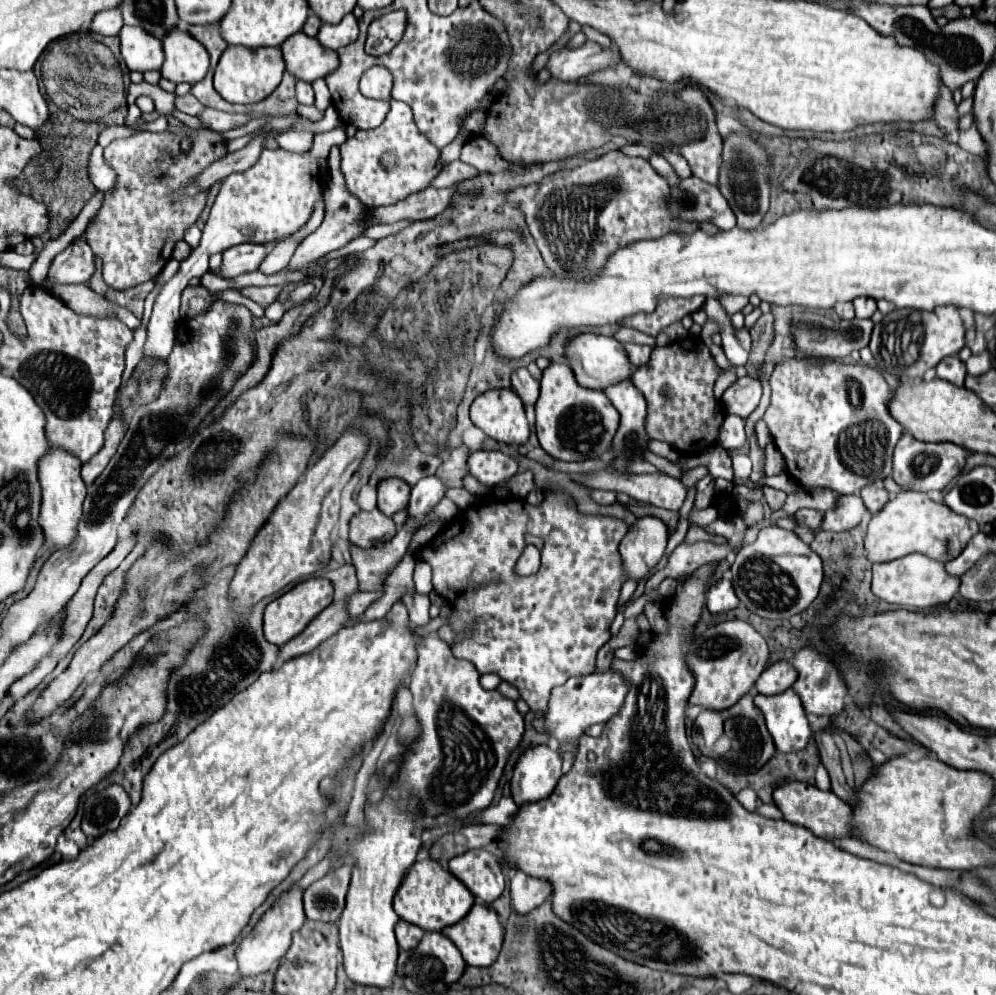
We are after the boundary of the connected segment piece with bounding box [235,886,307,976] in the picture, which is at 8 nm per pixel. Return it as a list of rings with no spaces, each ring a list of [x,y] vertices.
[[[293,886],[289,892],[279,896],[279,900],[273,904],[273,908],[263,914],[263,918],[255,924],[255,928],[237,946],[235,960],[239,964],[239,974],[241,976],[257,976],[257,974],[271,970],[285,956],[285,952],[291,944],[293,932],[299,930],[305,920],[307,920],[307,916],[303,912],[303,890]]]

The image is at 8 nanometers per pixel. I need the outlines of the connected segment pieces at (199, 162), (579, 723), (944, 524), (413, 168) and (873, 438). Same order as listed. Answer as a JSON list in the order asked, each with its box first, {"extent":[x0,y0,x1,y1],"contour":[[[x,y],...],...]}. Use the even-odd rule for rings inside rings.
[{"extent":[85,126,227,290],"contour":[[[183,126],[179,130],[167,128],[165,132],[143,130],[129,138],[113,140],[105,148],[105,162],[115,170],[117,182],[105,194],[103,206],[101,206],[99,214],[91,220],[91,224],[85,232],[85,238],[93,250],[93,254],[103,260],[103,278],[111,288],[125,290],[125,288],[137,286],[141,282],[153,280],[163,270],[165,262],[171,258],[173,246],[179,240],[183,240],[185,230],[189,230],[195,224],[195,220],[201,216],[205,202],[207,202],[207,190],[199,192],[195,198],[177,198],[179,190],[187,188],[199,176],[199,172],[203,172],[209,164],[213,164],[215,160],[221,160],[223,156],[227,156],[227,140],[219,132],[191,130],[187,126]],[[185,136],[191,140],[189,152],[183,152],[179,148],[179,142]]]},{"extent":[545,672,627,744],"contour":[[[595,672],[587,676],[577,676],[551,690],[551,698],[545,710],[545,734],[557,744],[571,744],[593,724],[605,724],[615,712],[619,712],[627,696],[627,684],[617,672]]]},{"extent":[865,484,979,562],"contour":[[[949,484],[943,490],[917,492],[903,490],[895,498],[891,498],[869,522],[865,536],[865,552],[871,562],[887,562],[899,556],[907,556],[913,552],[925,554],[939,562],[949,562],[957,558],[967,546],[969,538],[979,532],[979,526],[965,516],[955,514],[944,502]]]},{"extent":[341,100,445,206],"contour":[[[391,100],[391,110],[381,126],[357,130],[353,138],[341,144],[341,170],[347,188],[367,206],[387,206],[429,188],[431,180],[445,168],[439,148],[417,130],[413,112],[403,102]]]},{"extent":[763,360,903,494],"contour":[[[787,360],[775,366],[773,374],[767,378],[771,386],[771,404],[763,416],[773,436],[773,442],[781,450],[789,476],[809,488],[829,488],[837,494],[855,494],[859,488],[875,478],[887,478],[891,474],[891,456],[897,440],[903,434],[899,422],[895,422],[887,410],[887,402],[893,390],[887,386],[885,378],[869,366],[861,364],[839,364],[825,362],[817,366],[813,360]],[[857,382],[861,390],[861,404],[853,406],[849,402],[849,384]]]}]

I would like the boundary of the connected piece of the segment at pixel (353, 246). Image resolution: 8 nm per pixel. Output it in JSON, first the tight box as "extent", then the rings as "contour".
{"extent":[326,237,375,260],"contour":[[[368,237],[357,238],[349,242],[349,244],[345,245],[343,248],[340,248],[339,250],[335,250],[335,252],[327,254],[326,260],[333,258],[337,259],[357,252],[363,252],[372,247],[375,242],[375,240],[370,239]]]}

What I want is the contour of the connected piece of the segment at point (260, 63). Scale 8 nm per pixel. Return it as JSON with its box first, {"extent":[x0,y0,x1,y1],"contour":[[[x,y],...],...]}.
{"extent":[215,46,285,104],"contour":[[[229,46],[215,68],[215,90],[227,100],[235,104],[255,104],[265,100],[281,82],[285,70],[285,62],[281,56],[281,48],[245,48],[245,46]]]}

